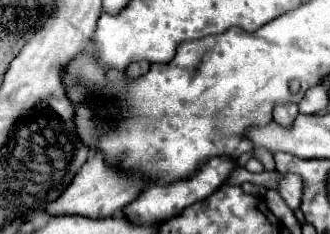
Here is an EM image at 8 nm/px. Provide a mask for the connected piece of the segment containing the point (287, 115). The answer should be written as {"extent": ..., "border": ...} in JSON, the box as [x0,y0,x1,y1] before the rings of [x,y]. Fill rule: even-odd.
{"extent":[273,103,299,127],"border":[[[281,103],[277,109],[273,109],[273,119],[283,127],[289,127],[297,115],[299,107],[295,103]]]}

